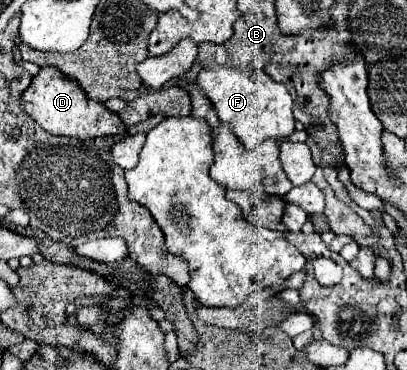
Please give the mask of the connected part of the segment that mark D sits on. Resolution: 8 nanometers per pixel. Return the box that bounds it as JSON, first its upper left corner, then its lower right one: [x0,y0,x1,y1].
[23,66,125,140]

